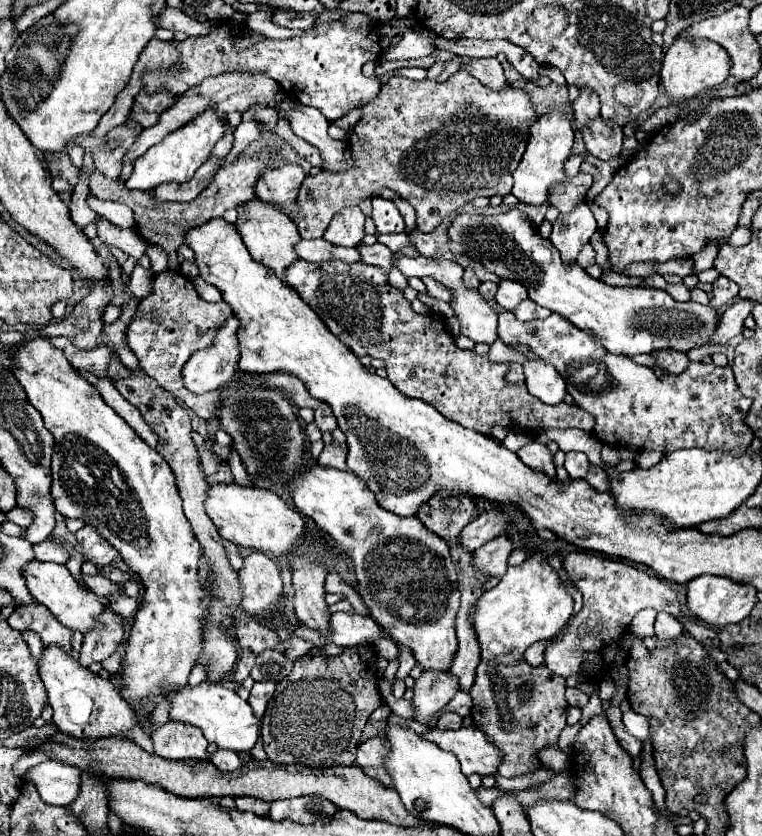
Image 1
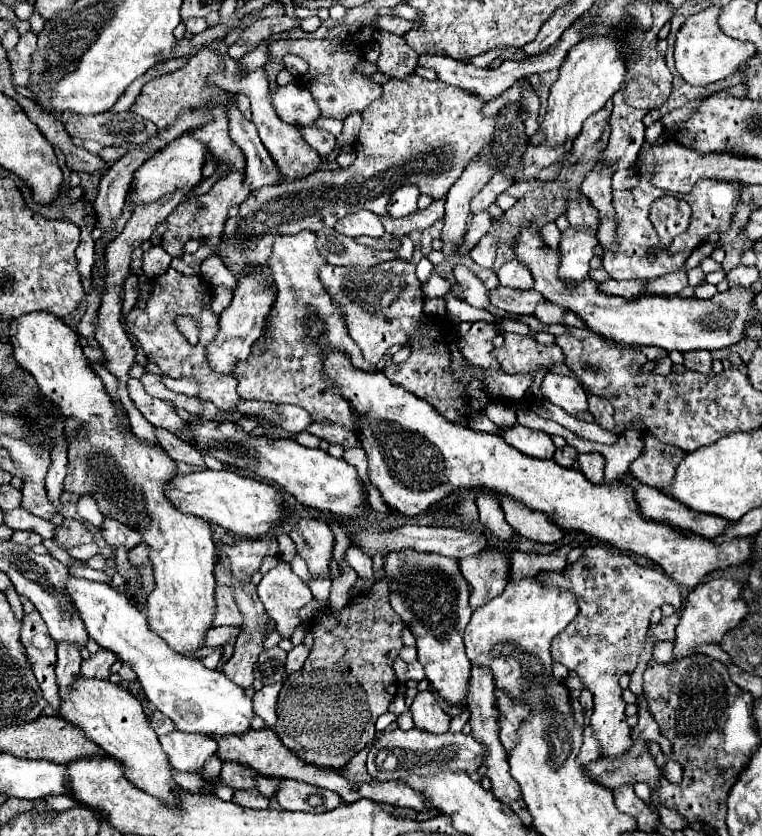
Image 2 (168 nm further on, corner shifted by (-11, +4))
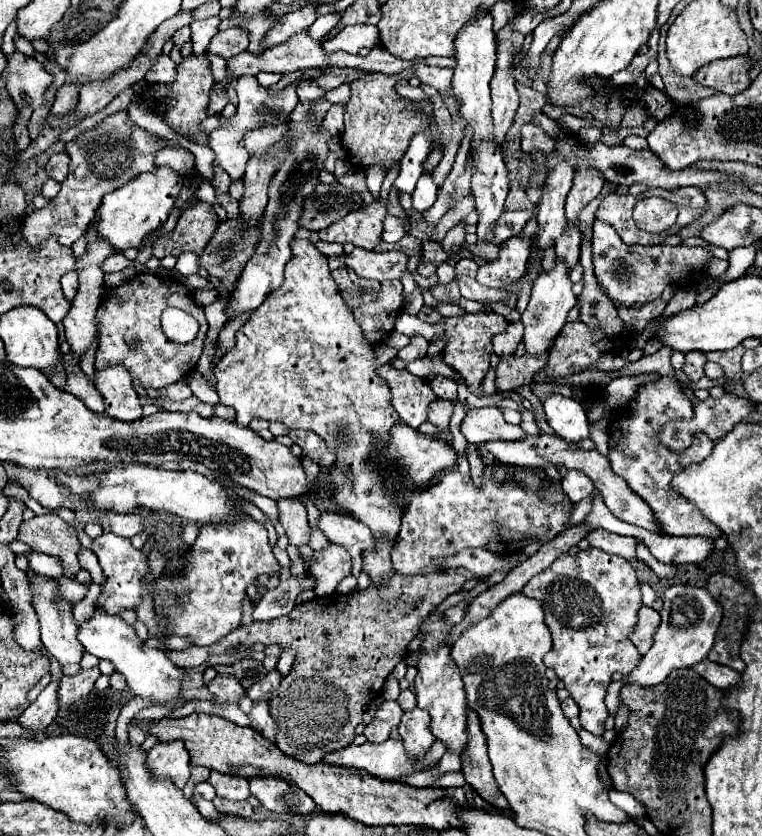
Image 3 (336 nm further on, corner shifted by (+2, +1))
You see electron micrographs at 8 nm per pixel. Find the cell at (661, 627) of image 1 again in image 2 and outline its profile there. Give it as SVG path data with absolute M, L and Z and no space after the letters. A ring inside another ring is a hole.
M677 614L673 616L663 616L659 624L653 624L649 628L649 636L655 640L655 642L673 642L675 638L675 628L677 628Z

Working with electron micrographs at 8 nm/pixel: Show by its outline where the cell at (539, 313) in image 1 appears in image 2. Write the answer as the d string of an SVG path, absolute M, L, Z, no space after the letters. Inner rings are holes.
M503 286L489 290L489 302L511 314L533 314L541 300L543 296L537 290L513 290Z

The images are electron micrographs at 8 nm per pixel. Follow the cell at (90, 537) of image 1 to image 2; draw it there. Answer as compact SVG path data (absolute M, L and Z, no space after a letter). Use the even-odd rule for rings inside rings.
M105 518L103 526L101 526L101 534L105 538L105 542L111 546L111 548L119 548L119 546L125 546L125 548L135 548L139 542L143 542L141 534L135 532L133 528L117 522L115 518Z

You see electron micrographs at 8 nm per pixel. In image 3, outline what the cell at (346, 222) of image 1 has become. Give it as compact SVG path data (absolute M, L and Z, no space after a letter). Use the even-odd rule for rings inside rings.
M378 201L368 205L366 209L358 209L330 225L328 229L318 231L322 241L334 243L354 243L362 249L374 249L382 237L382 219L386 215L386 207Z

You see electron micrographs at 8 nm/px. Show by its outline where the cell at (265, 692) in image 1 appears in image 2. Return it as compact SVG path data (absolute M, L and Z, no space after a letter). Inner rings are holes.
M269 684L269 686L263 686L259 692L255 692L255 696L253 696L253 710L257 716L261 716L265 720L265 724L269 728L273 728L277 722L275 704L277 704L279 690L281 690L281 684Z

